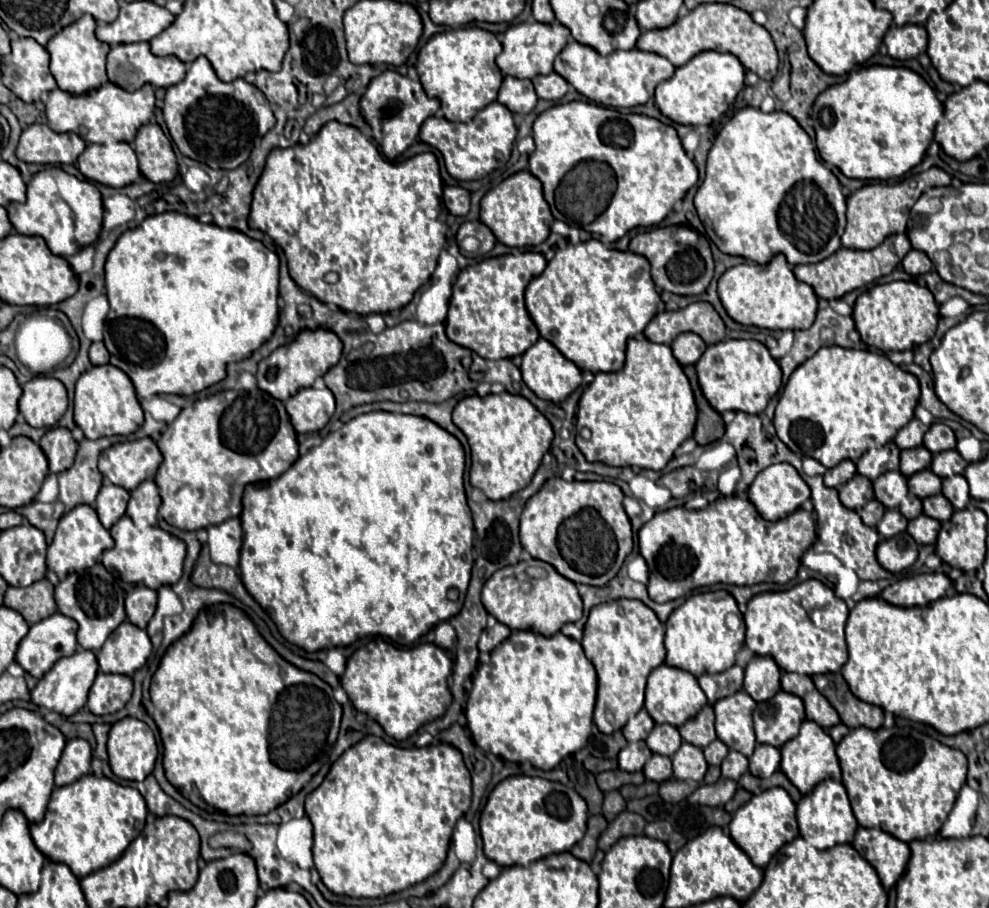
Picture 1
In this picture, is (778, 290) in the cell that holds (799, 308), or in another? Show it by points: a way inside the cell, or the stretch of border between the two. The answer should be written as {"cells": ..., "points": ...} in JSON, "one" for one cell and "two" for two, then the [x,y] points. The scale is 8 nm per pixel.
{"cells":"one","points":[[780,303]]}

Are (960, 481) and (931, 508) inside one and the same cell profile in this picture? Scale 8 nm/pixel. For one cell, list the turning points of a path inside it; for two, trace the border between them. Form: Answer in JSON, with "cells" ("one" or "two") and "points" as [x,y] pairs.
{"cells":"two","points":[[941,493],[948,499],[948,502],[952,504],[955,511]]}

